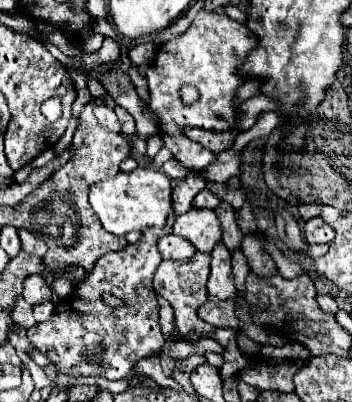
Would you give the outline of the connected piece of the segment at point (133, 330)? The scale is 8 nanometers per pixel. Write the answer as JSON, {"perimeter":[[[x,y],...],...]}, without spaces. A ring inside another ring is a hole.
{"perimeter":[[[190,171],[188,177],[174,187],[174,215],[168,217],[168,223],[162,229],[144,229],[142,239],[134,245],[128,245],[124,251],[102,255],[88,279],[80,283],[70,299],[56,305],[48,321],[38,323],[34,329],[28,329],[28,339],[34,349],[48,357],[50,365],[70,377],[104,377],[110,381],[124,379],[134,363],[144,357],[160,355],[166,343],[160,323],[158,323],[158,301],[152,291],[152,275],[162,263],[156,241],[162,235],[172,233],[172,223],[176,215],[186,213],[198,191],[204,189],[204,175]],[[102,293],[112,293],[124,303],[120,307],[108,307],[100,303]]]}

